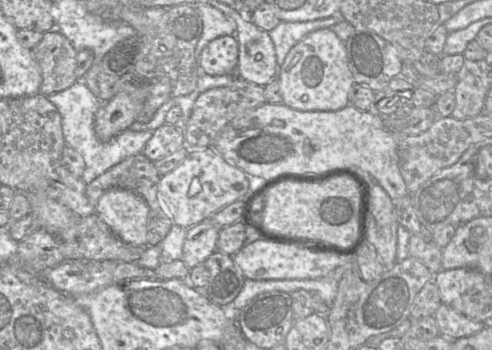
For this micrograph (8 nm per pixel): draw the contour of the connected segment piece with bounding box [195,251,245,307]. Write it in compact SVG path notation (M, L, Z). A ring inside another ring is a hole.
M215 251L203 264L209 272L209 282L203 288L195 288L210 302L228 306L241 291L245 277L235 265L232 256Z

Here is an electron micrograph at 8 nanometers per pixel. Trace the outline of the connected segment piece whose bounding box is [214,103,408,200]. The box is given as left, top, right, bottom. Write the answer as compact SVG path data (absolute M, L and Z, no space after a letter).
M264 103L228 124L216 139L214 150L248 176L265 180L280 173L297 174L322 172L333 168L359 168L373 177L392 200L396 200L408 194L400 173L397 145L394 135L386 129L381 116L361 112L350 105L338 111L298 111L283 103Z

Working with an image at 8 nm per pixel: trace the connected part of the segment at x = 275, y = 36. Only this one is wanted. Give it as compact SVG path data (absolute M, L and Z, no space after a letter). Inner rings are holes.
M340 16L304 22L281 21L273 30L268 32L274 44L278 69L283 65L289 51L308 34L316 30L331 28L339 21Z

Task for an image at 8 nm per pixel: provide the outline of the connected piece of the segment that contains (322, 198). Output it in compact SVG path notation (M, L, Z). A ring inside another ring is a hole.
M336 176L321 182L284 181L256 194L253 226L259 233L289 237L315 238L331 249L350 247L357 238L359 187L347 176Z

